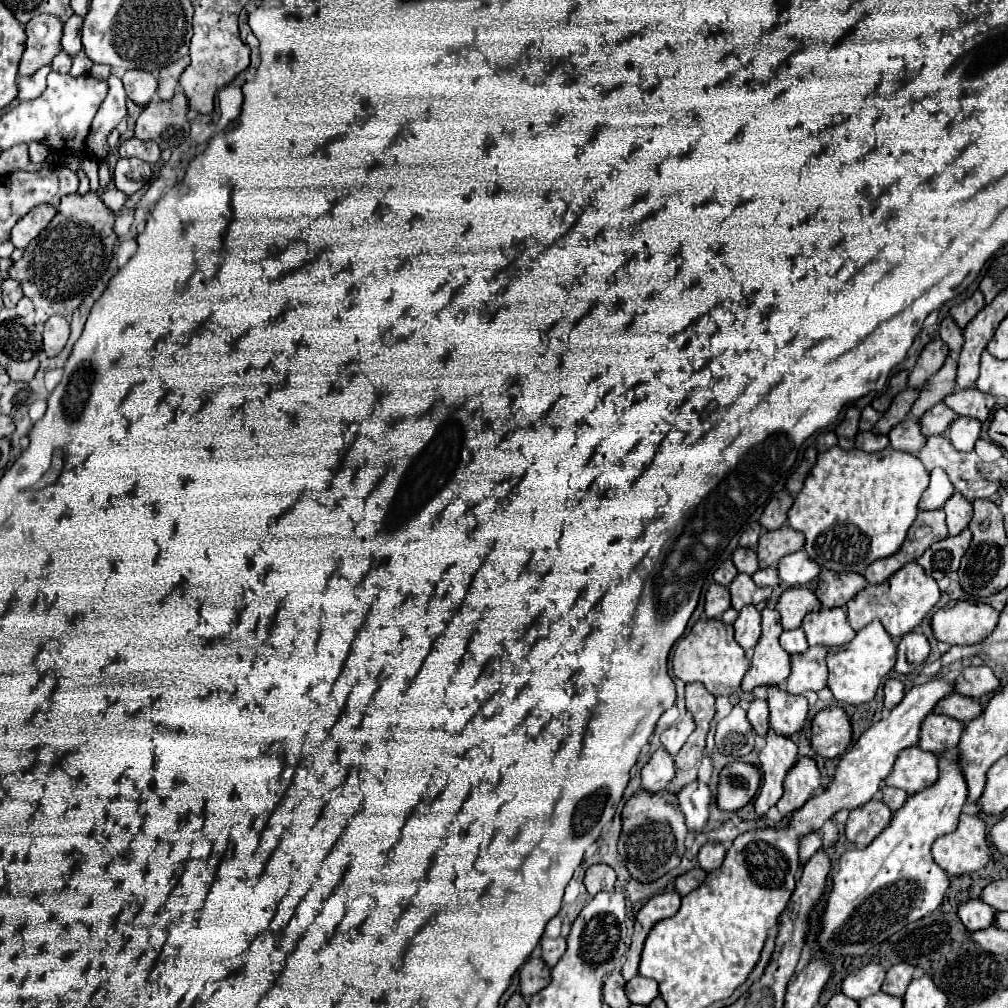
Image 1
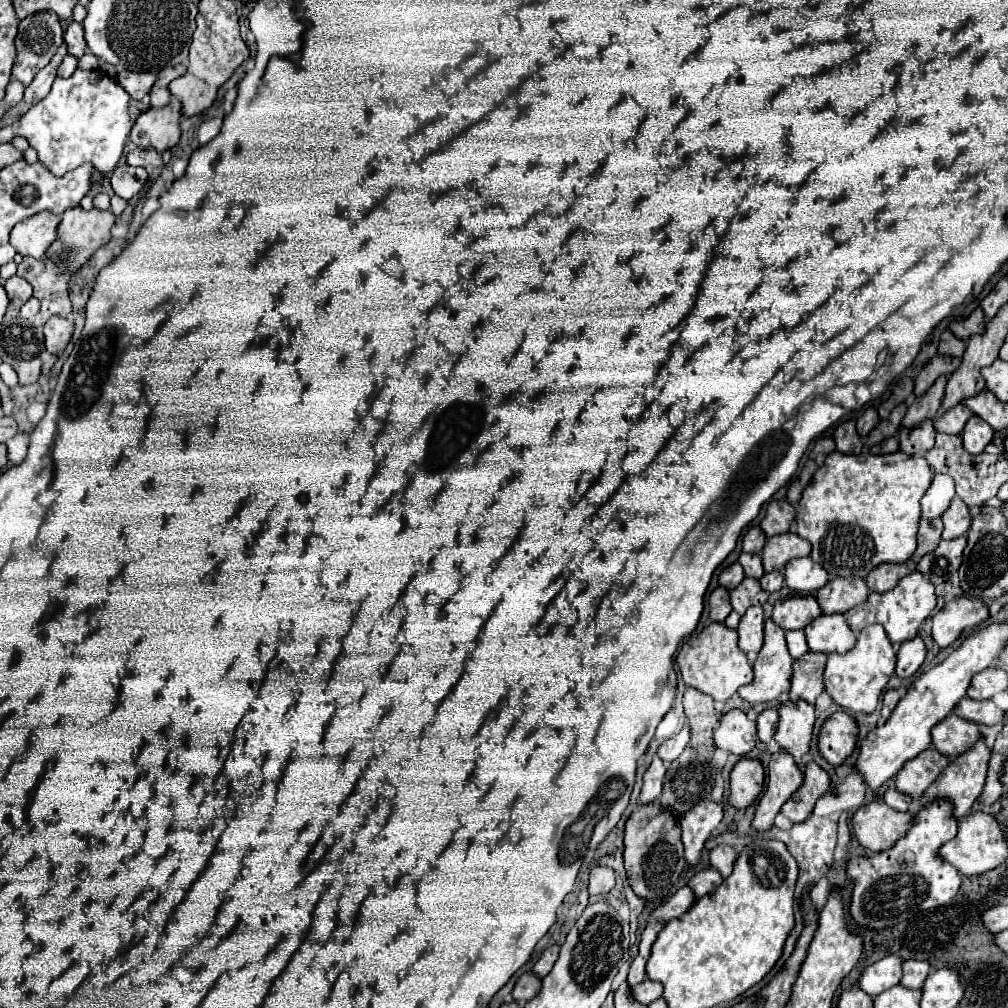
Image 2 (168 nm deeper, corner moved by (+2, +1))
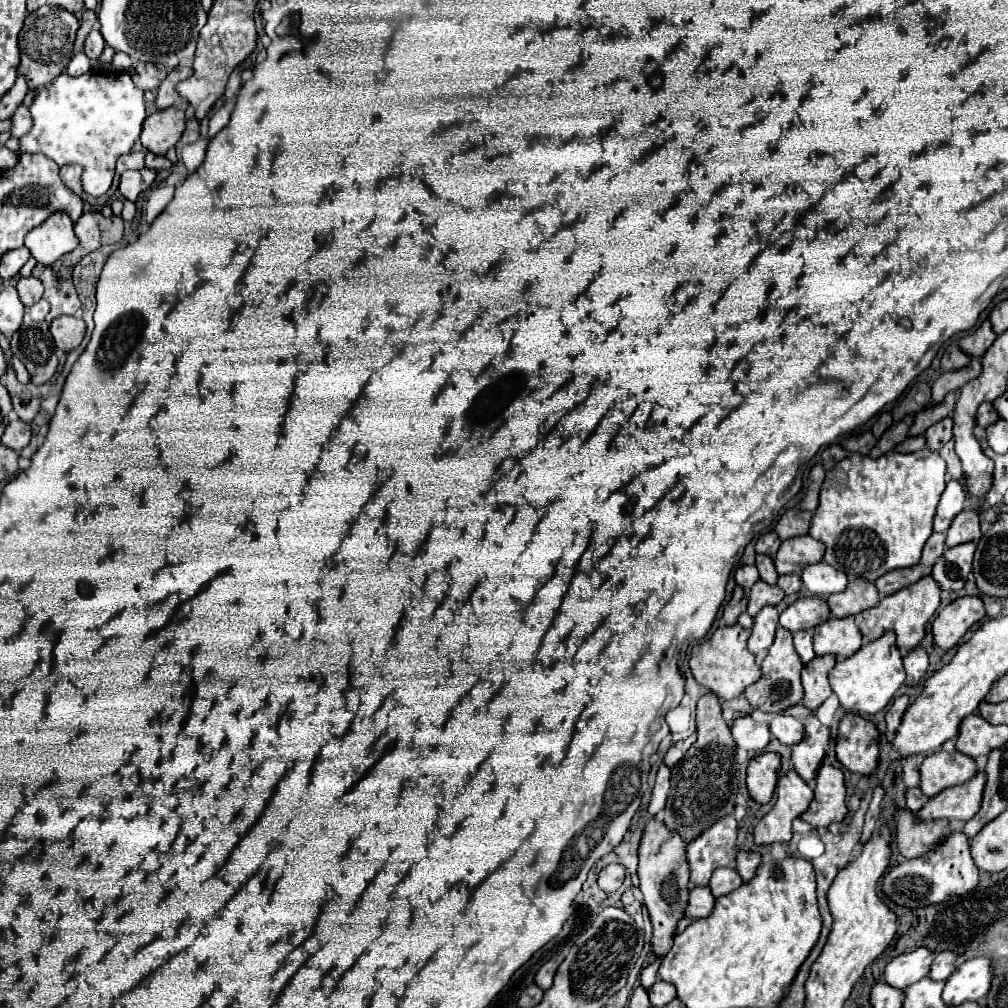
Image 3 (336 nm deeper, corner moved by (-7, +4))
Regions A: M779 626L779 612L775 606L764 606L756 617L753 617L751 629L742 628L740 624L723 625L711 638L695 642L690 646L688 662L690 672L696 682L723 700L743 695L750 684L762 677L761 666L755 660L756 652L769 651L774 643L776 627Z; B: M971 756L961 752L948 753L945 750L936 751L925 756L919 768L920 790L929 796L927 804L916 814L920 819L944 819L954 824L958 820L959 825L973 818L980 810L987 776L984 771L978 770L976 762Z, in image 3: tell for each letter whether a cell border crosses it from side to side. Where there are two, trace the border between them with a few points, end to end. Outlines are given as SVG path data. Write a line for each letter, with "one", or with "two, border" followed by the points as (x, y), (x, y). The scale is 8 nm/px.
A: two, border (751, 629), (746, 642), (746, 648), (754, 655)
B: two, border (978, 770), (961, 783), (944, 788), (936, 795), (929, 797)

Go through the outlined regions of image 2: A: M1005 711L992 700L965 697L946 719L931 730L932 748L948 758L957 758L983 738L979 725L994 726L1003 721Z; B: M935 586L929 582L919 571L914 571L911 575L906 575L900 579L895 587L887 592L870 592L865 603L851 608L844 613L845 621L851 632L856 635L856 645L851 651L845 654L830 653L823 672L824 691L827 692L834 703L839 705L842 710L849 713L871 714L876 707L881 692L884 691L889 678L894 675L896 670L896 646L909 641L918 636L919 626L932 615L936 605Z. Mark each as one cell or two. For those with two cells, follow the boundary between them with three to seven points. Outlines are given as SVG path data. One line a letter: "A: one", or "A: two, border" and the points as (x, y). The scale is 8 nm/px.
A: two, border (952, 713), (954, 712), (978, 725)
B: two, border (857, 636), (868, 624), (877, 623), (883, 628), (886, 637), (895, 646)

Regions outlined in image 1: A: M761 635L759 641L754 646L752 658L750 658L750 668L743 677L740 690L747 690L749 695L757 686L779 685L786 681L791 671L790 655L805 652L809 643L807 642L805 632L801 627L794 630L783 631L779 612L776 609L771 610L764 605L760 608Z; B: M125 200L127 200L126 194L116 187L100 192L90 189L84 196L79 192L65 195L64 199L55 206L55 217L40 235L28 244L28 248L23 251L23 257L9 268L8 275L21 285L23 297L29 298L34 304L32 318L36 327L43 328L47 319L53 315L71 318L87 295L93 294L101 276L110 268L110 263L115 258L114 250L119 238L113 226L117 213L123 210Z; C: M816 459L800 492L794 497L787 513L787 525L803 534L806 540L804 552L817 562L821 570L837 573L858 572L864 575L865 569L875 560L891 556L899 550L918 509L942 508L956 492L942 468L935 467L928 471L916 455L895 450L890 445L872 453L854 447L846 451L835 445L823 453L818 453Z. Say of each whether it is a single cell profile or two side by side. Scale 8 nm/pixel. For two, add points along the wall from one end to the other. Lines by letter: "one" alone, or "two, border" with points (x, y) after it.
A: two, border (783, 631), (779, 635), (779, 644), (790, 654)
B: two, border (99, 192), (99, 198), (116, 214)
C: two, border (929, 471), (928, 483), (918, 500), (918, 508)

